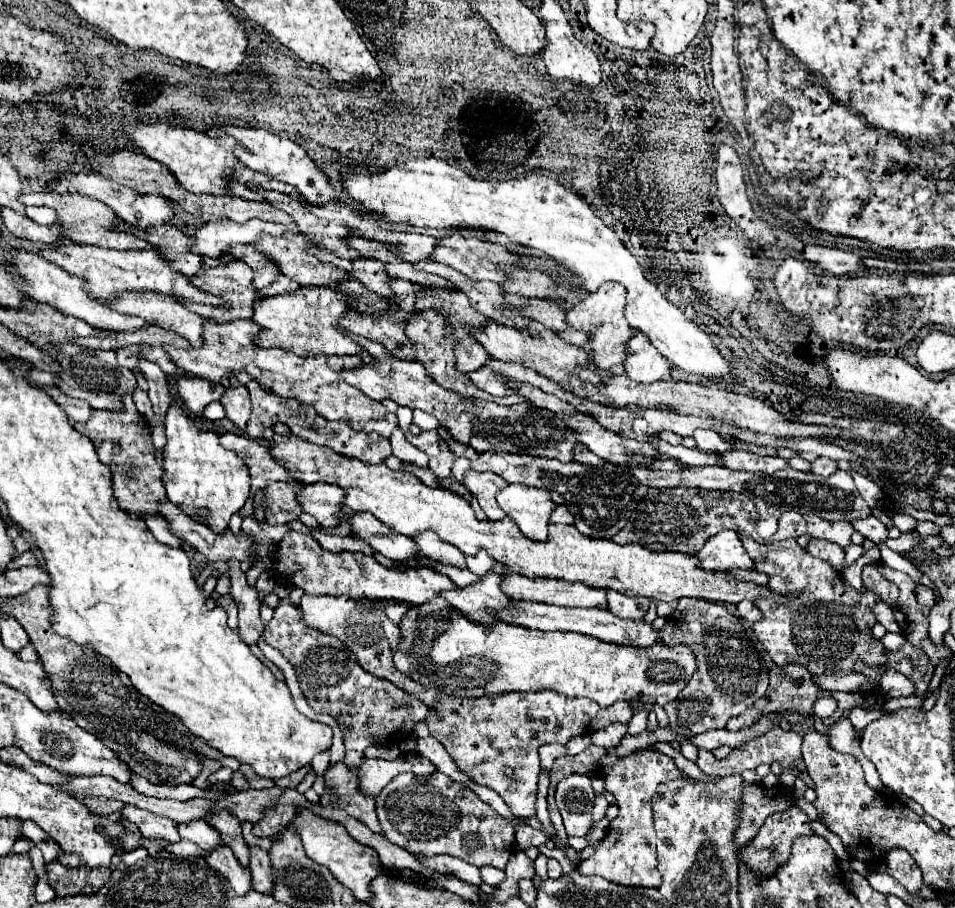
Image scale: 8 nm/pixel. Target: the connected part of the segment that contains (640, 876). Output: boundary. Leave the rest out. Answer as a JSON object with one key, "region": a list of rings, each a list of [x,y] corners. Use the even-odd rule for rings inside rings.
{"region":[[[639,751],[627,757],[621,757],[615,767],[607,773],[605,789],[611,791],[619,805],[619,815],[611,821],[607,835],[599,841],[595,853],[577,865],[581,875],[599,875],[613,883],[627,887],[659,887],[661,875],[657,869],[657,851],[655,851],[655,829],[653,829],[653,811],[651,797],[661,781],[667,779],[687,779],[669,759],[659,751]]]}

